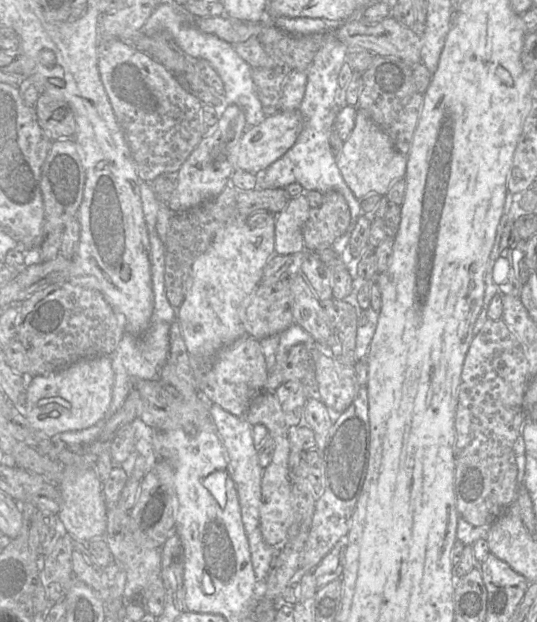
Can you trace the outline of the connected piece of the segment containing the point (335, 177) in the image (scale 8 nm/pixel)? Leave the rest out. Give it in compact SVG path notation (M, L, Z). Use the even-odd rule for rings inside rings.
M329 35L325 44L318 50L307 70L305 94L298 108L303 118L303 128L294 145L264 172L256 174L258 185L255 189L266 190L286 188L292 183L299 183L305 190L317 190L322 194L337 191L345 198L350 210L350 224L347 231L332 244L332 249L341 257L347 257L352 231L360 215L361 200L356 198L344 181L331 152L329 137L333 129L336 114L340 110L339 72L346 62L348 47L340 42L335 35Z

